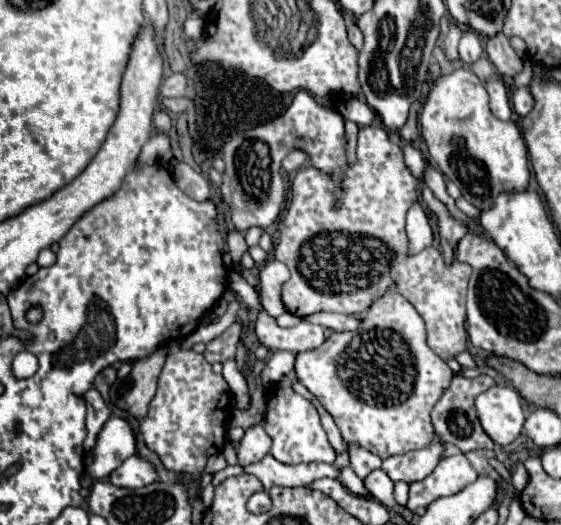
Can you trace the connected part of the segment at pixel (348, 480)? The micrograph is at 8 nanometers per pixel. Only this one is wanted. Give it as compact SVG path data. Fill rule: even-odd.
M351 468L343 469L338 477L338 481L340 481L350 493L354 493L354 495L360 495L360 497L372 497L372 495L368 493L368 489L364 486L363 480L358 478Z

